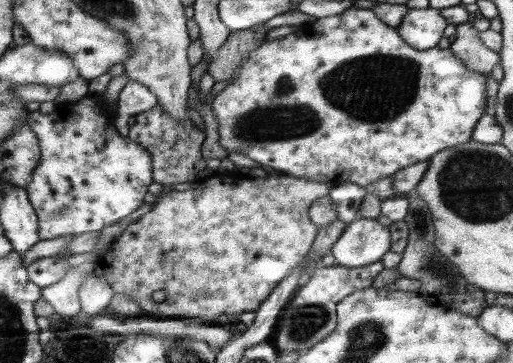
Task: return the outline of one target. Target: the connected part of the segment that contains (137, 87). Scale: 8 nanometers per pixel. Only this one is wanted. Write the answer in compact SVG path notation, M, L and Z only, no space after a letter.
M127 81L117 96L116 130L123 136L127 134L127 120L157 104L156 96L140 82Z

